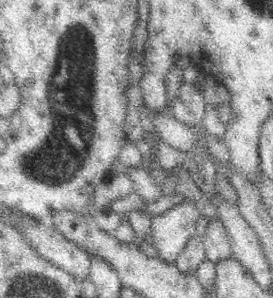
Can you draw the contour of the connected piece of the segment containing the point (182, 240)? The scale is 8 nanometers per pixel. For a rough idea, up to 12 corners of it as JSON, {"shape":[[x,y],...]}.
{"shape":[[188,201],[153,217],[156,259],[174,263],[199,217]]}

